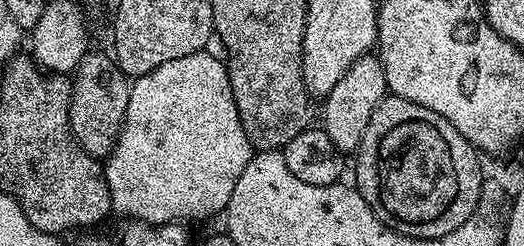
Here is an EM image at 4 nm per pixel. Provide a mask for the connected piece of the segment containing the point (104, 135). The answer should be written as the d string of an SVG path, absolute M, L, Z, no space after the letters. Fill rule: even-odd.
M97 49L87 51L80 65L72 72L70 85L70 128L76 141L93 159L105 160L116 145L118 135L122 132L124 117L128 113L128 97L131 80L125 75L109 54L101 55Z

